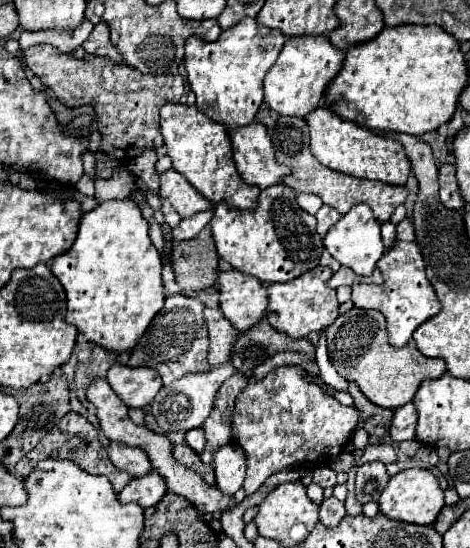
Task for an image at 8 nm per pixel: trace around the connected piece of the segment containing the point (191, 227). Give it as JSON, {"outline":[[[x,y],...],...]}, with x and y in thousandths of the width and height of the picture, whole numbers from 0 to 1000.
{"outline":[[[426,385],[426,389],[417,389],[417,392],[409,392],[409,396],[396,396],[396,400],[387,400],[383,403],[383,411],[374,411],[370,418],[366,418],[366,432],[374,436],[374,440],[396,440],[396,436],[413,436],[443,407],[447,407],[447,400],[451,400],[451,385]]]}

